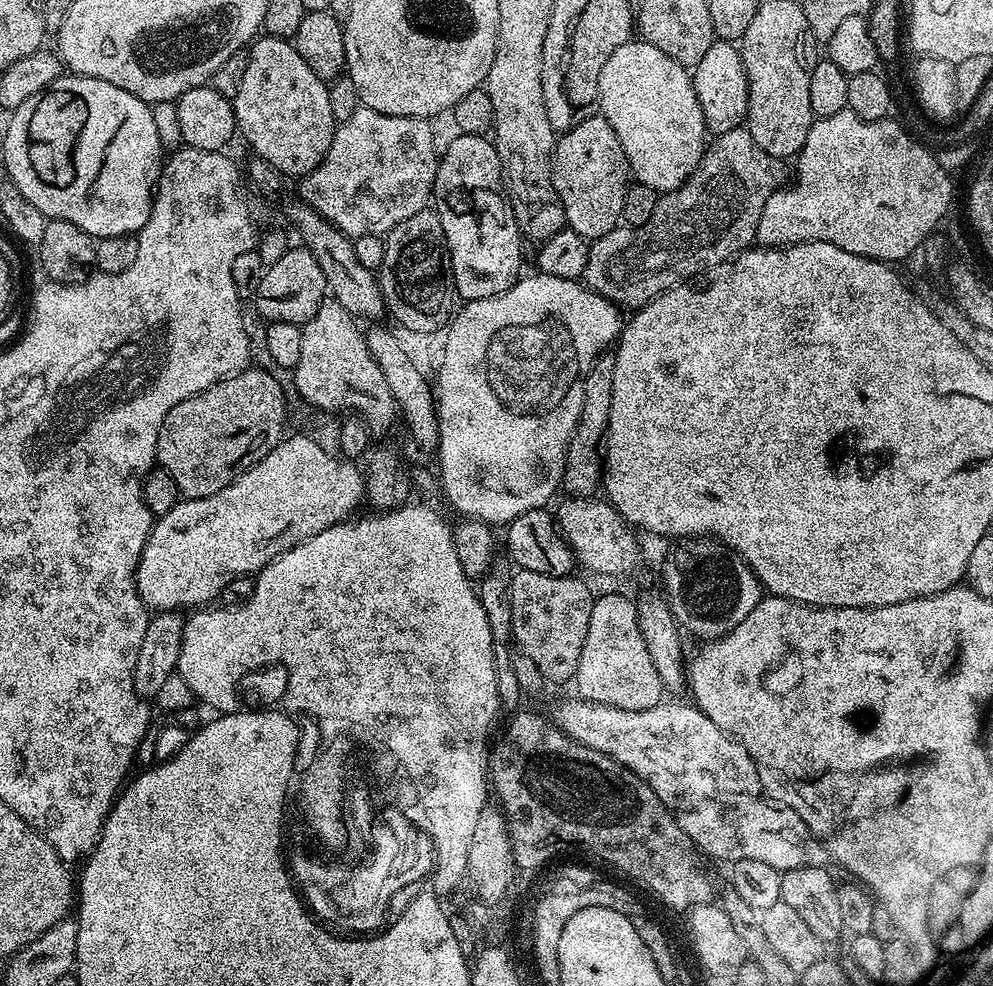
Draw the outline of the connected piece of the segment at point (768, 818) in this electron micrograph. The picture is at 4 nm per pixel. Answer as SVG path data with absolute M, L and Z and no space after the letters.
M573 698L564 700L556 708L555 727L571 740L576 740L590 750L609 756L627 768L637 778L645 780L654 794L676 818L676 824L697 849L716 860L741 860L754 858L786 873L792 868L822 868L829 863L828 851L818 837L798 818L793 808L777 806L764 795L758 770L737 740L706 718L699 708L688 704L661 702L646 710L622 710L589 700Z

